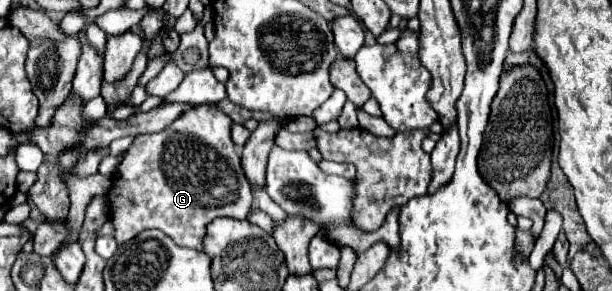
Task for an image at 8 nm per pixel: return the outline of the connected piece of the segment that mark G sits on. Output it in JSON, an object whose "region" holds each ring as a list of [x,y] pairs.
{"region":[[[213,105],[189,109],[161,133],[137,135],[111,181],[107,205],[117,243],[143,229],[161,229],[181,247],[203,251],[205,225],[215,217],[247,219],[253,205],[251,185],[231,141],[231,121]]]}

